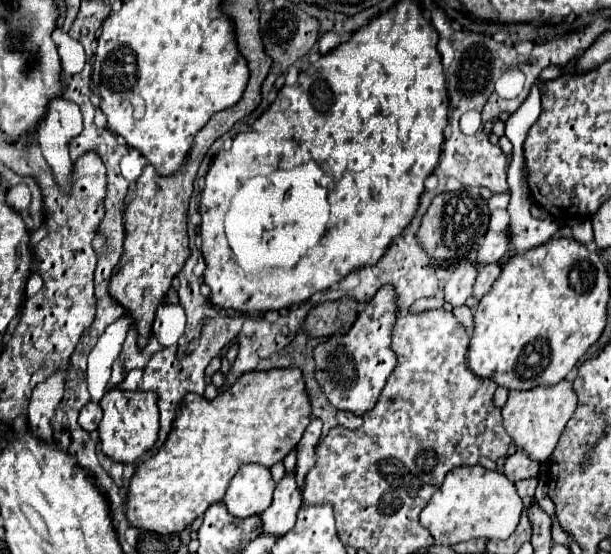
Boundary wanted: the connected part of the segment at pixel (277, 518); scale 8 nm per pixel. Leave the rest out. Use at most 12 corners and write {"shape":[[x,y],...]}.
{"shape":[[285,474],[273,504],[259,516],[261,534],[283,536],[295,526],[301,492]]}

